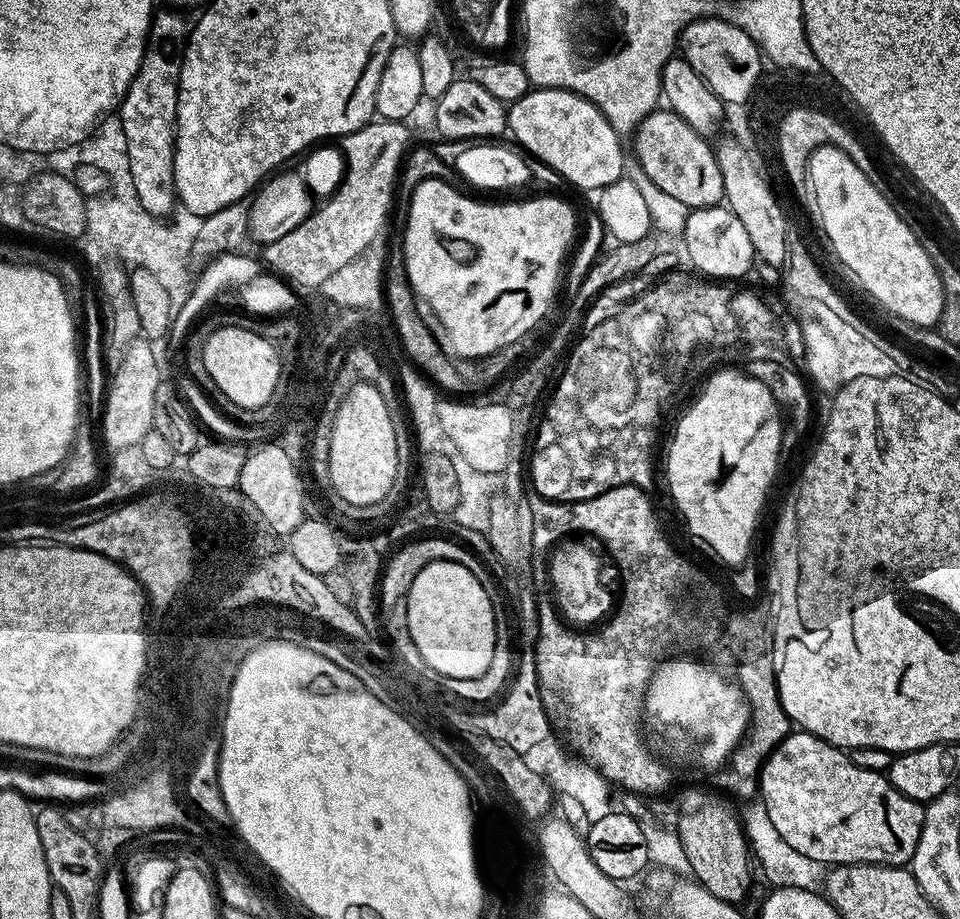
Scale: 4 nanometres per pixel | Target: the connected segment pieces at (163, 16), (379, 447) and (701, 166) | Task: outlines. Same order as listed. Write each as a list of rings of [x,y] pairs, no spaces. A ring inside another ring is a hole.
[[[169,6],[155,13],[148,25],[148,38],[144,46],[144,57],[120,103],[118,115],[122,130],[126,130],[126,150],[130,158],[130,186],[138,198],[139,207],[152,216],[171,215],[176,206],[176,184],[173,182],[174,154],[176,153],[176,111],[178,110],[178,82],[182,74],[184,45],[188,43],[190,20],[183,11]]]
[[[373,384],[354,386],[331,419],[332,428],[328,432],[331,491],[337,492],[343,503],[354,506],[370,506],[383,502],[392,494],[398,466],[398,424],[390,418],[383,391]]]
[[[657,108],[640,121],[633,133],[635,163],[670,198],[678,198],[688,209],[714,208],[725,203],[722,172],[716,161],[715,147],[707,137],[698,134],[676,112]]]

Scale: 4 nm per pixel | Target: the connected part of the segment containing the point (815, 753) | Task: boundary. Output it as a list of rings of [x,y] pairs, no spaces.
[[[803,730],[793,731],[778,747],[770,754],[770,758],[764,763],[764,768],[760,771],[758,781],[758,796],[764,801],[766,811],[770,816],[774,827],[787,845],[794,846],[798,853],[804,854],[807,858],[812,858],[825,866],[839,866],[842,864],[889,864],[895,868],[908,866],[912,863],[914,846],[918,846],[918,834],[922,834],[922,818],[924,817],[924,804],[919,800],[906,798],[888,781],[887,775],[874,770],[862,770],[862,766],[854,766],[851,755],[847,751],[841,750],[835,744],[827,744],[819,736],[812,736]]]

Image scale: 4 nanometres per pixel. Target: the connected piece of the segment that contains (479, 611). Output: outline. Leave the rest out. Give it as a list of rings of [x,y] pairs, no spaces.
[[[452,560],[434,562],[414,578],[407,594],[408,625],[410,634],[414,638],[414,646],[422,654],[429,669],[437,677],[449,676],[450,678],[478,678],[490,666],[490,658],[494,658],[494,646],[496,645],[496,614],[494,602],[482,590],[482,582],[466,570],[466,566],[455,564]]]

